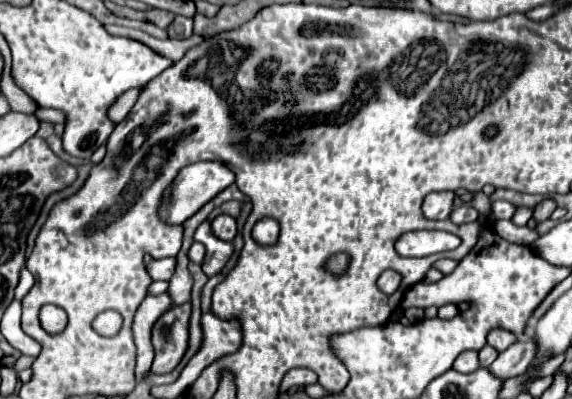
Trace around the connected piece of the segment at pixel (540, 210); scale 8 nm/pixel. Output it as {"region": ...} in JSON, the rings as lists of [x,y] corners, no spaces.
{"region":[[[544,199],[544,201],[540,201],[540,203],[534,207],[534,221],[538,221],[538,223],[546,221],[546,219],[552,215],[554,209],[556,209],[556,201],[554,201],[554,199]]]}

